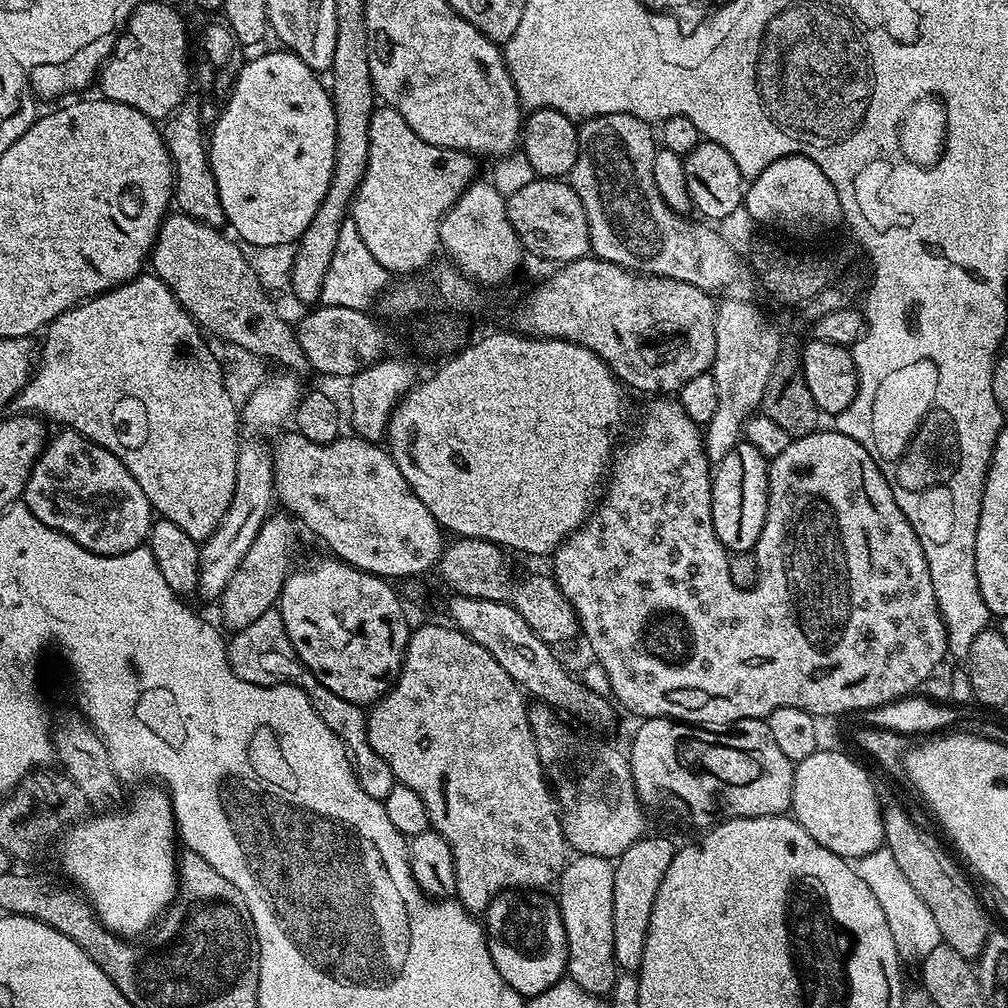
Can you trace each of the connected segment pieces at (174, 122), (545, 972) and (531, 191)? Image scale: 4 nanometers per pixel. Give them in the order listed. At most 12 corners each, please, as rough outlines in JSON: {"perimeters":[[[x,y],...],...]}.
{"perimeters":[[[195,94],[163,121],[175,207],[223,229]],[[501,892],[482,923],[498,974],[522,998],[568,970],[560,905]],[[535,178],[507,201],[531,255],[561,265],[592,252],[582,198]]]}

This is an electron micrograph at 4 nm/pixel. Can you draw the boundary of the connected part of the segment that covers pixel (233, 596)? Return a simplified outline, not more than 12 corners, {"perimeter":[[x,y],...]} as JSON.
{"perimeter":[[269,515],[219,601],[232,630],[273,611],[298,524]]}

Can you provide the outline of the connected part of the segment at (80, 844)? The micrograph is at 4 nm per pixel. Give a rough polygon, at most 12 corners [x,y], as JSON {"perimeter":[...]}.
{"perimeter":[[167,791],[81,819],[61,870],[96,917],[143,937],[178,891]]}

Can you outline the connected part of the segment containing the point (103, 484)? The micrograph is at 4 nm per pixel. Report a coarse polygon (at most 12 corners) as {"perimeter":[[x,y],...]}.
{"perimeter":[[57,432],[23,504],[99,556],[141,547],[154,523],[110,450]]}

